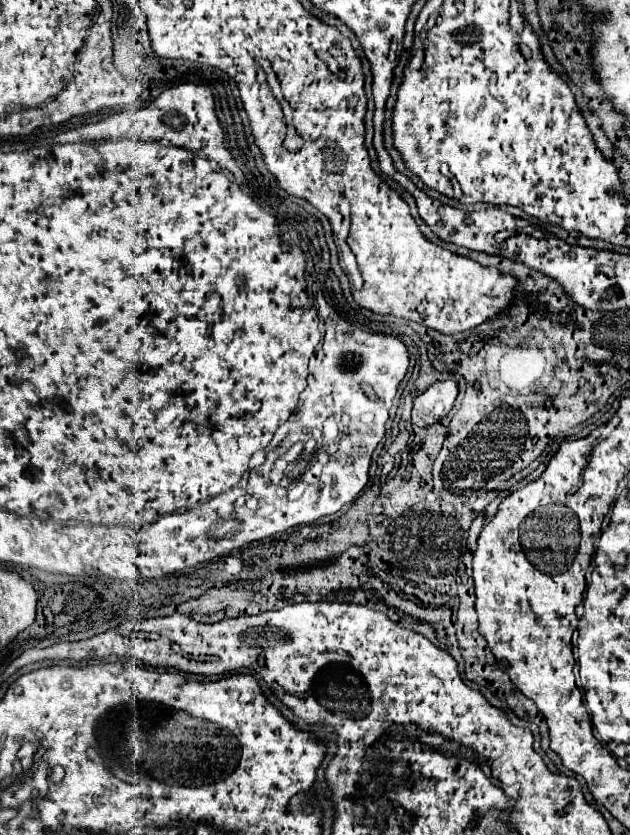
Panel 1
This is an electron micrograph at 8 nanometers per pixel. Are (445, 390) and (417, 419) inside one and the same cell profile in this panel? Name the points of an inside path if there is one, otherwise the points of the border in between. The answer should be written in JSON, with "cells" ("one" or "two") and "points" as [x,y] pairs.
{"cells":"one","points":[[431,402]]}

